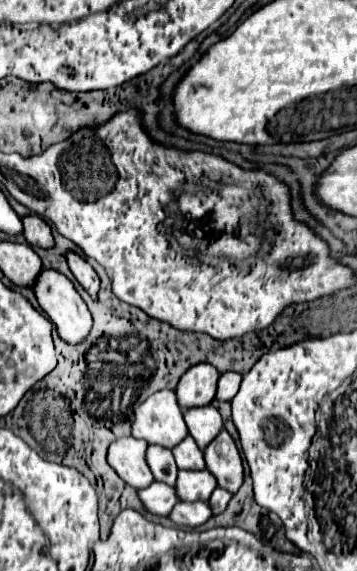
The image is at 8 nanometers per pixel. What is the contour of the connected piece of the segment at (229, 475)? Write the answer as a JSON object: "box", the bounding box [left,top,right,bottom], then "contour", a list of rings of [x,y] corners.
{"box":[204,430,244,494],"contour":[[[222,430],[220,436],[216,436],[216,440],[208,444],[208,448],[204,450],[204,462],[206,470],[216,476],[218,486],[236,494],[242,484],[244,468],[240,452],[226,430]]]}

